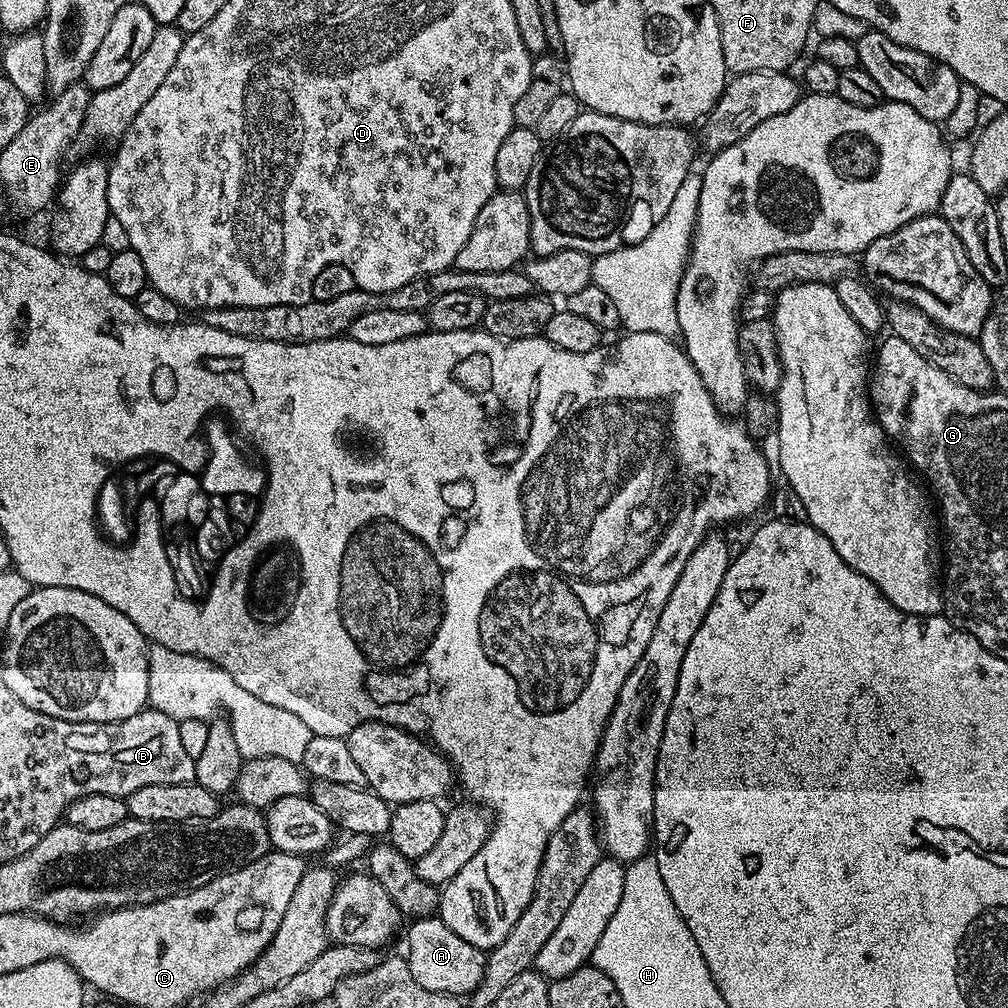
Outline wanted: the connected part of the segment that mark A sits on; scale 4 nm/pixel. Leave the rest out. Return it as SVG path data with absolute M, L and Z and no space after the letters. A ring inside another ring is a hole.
M439 915L422 916L411 921L408 928L408 952L406 959L410 974L426 990L438 990L442 994L467 997L482 982L484 977L485 949L458 938Z

